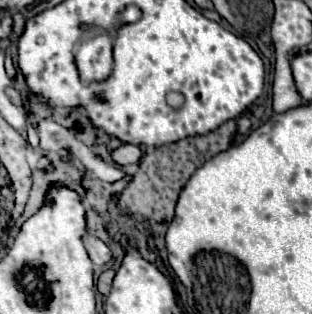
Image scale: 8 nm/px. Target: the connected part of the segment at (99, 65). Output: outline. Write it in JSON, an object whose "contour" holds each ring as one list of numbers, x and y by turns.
{"contour":[[98,34,90,36,82,42,82,46,76,50,76,66,80,70,80,78,84,82,104,80,112,72,112,34]]}

